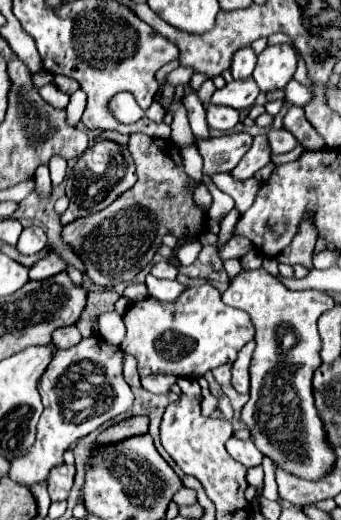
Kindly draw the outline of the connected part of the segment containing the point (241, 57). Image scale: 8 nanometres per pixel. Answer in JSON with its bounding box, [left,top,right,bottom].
[232,46,256,80]

